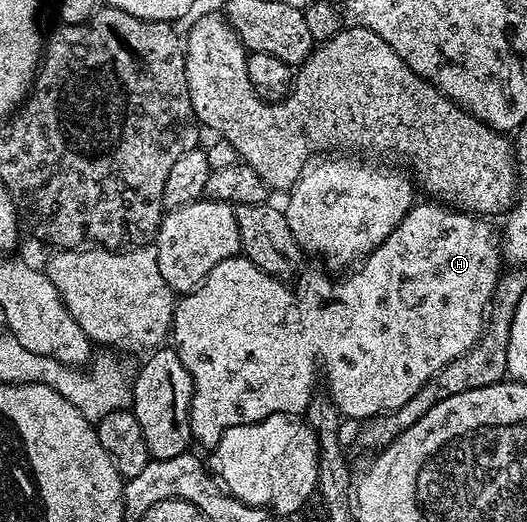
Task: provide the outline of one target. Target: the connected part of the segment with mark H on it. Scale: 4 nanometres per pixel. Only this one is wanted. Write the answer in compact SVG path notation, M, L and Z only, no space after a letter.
M416 203L411 206L407 212L407 218L385 239L381 245L378 245L370 255L356 268L356 273L348 272L347 281L331 282L326 277L326 272L318 273L311 269L300 272L297 277L299 286L295 293L290 289L290 284L284 283L278 277L270 277L268 273L263 273L242 255L236 255L217 263L213 271L209 271L207 278L203 280L198 289L178 298L175 307L175 320L173 322L173 348L175 354L185 363L185 371L189 371L191 376L191 386L193 395L191 396L191 435L196 442L199 441L208 447L214 447L231 427L241 427L242 424L257 424L263 421L267 416L274 413L285 413L290 415L303 415L307 412L308 405L313 400L315 389L315 368L323 365L327 372L327 389L330 400L334 408L344 417L359 417L358 419L370 419L378 417L380 413L392 413L394 409L399 409L421 387L428 381L434 379L442 369L452 365L458 357L463 357L470 353L476 345L479 344L485 332L485 318L489 312L489 306L494 298L495 289L499 286L501 276L501 245L497 240L497 233L486 225L486 220L476 219L472 214L466 211L460 211L454 207L448 207L443 203L430 203L431 205L422 205Z

